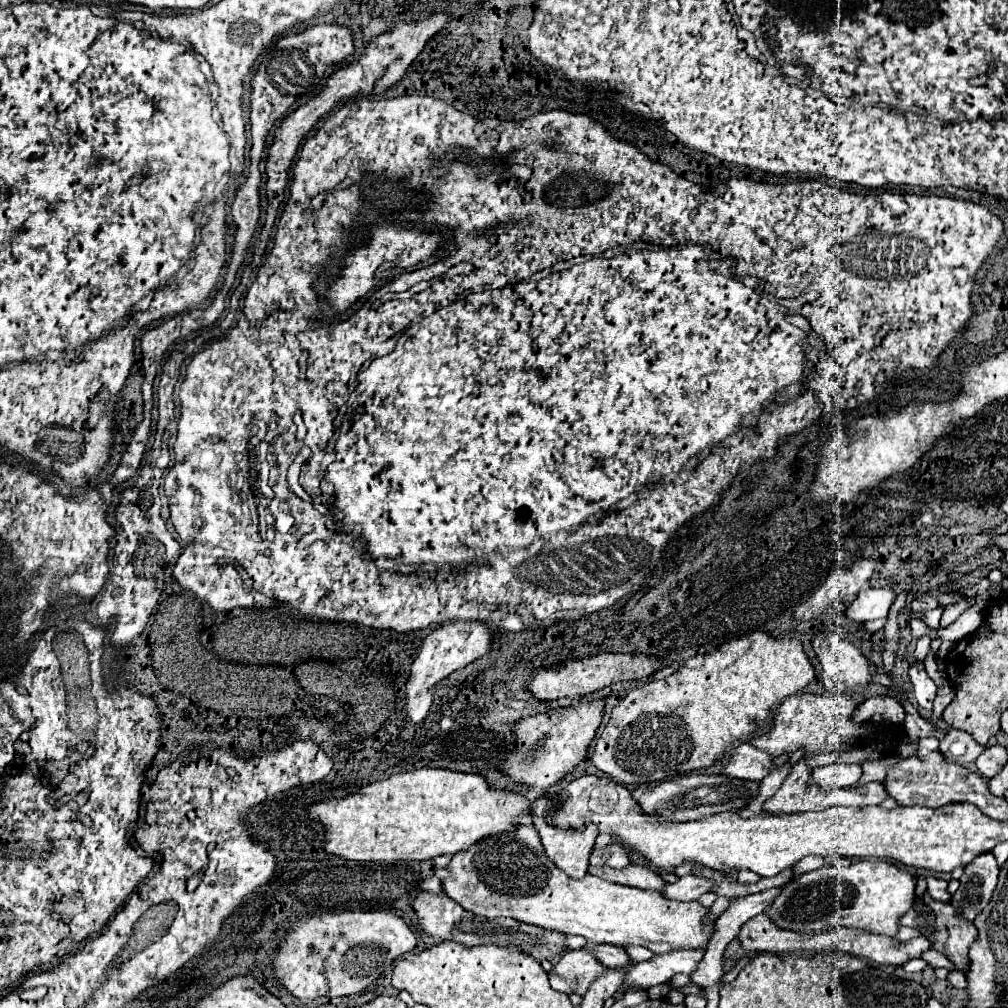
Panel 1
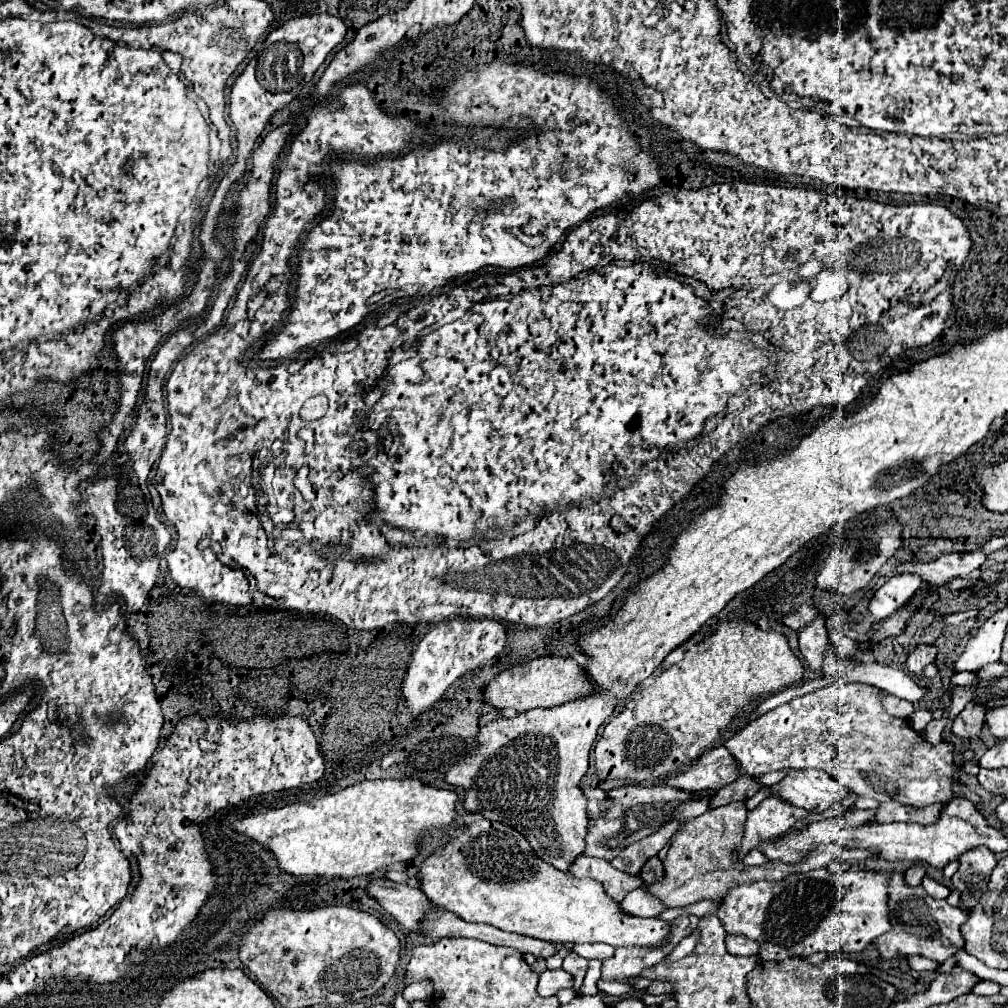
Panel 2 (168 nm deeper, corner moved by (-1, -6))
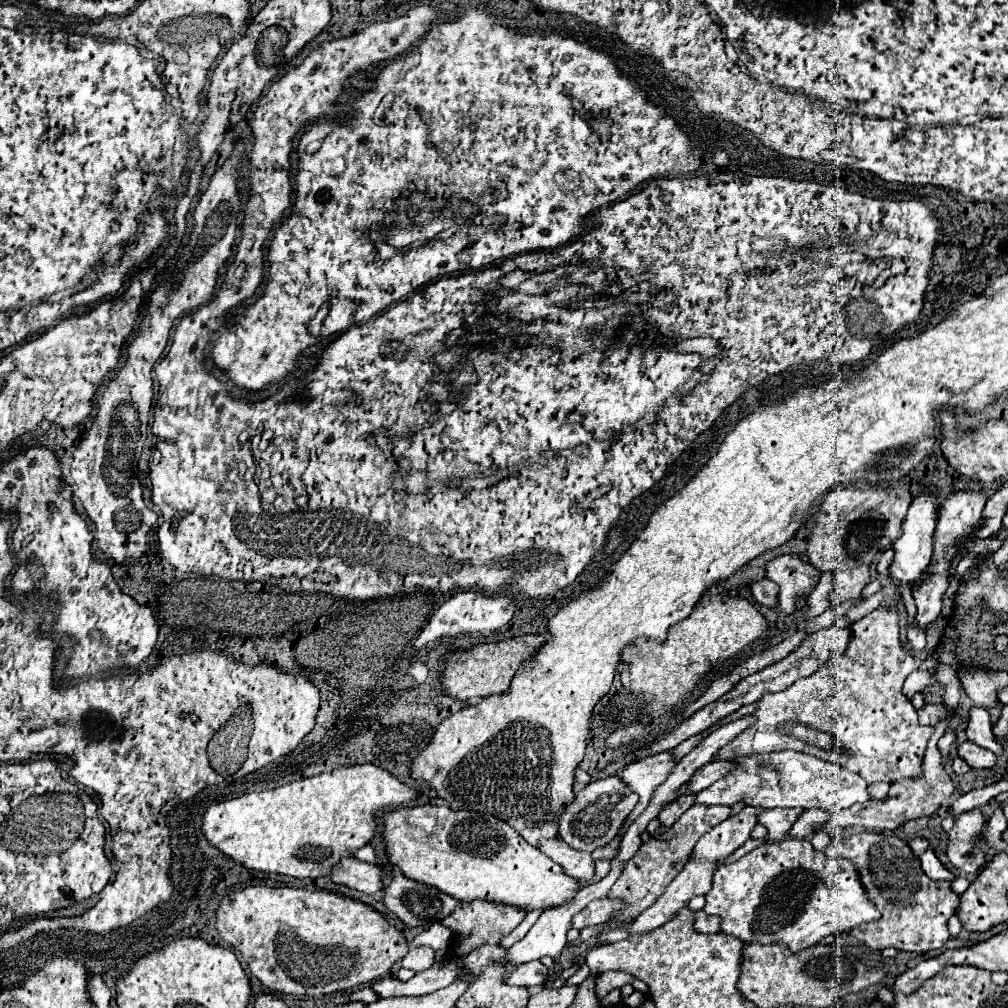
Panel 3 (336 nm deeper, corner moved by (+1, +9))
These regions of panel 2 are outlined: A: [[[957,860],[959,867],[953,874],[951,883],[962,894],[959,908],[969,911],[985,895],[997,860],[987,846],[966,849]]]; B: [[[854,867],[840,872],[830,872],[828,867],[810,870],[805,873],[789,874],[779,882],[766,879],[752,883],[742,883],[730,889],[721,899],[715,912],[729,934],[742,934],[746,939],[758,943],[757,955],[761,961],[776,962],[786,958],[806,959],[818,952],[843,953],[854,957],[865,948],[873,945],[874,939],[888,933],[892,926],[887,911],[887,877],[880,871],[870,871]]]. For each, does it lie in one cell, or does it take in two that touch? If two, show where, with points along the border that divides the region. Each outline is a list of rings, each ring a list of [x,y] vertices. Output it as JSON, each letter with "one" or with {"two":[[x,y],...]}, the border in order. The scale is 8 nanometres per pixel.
{"A":"one","B":"one"}

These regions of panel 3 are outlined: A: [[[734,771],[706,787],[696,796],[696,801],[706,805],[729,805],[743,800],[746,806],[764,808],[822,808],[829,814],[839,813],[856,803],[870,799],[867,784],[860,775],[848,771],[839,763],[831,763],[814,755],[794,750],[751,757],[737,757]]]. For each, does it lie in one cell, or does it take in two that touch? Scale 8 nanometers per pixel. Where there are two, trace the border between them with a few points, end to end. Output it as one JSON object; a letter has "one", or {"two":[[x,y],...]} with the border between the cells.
{"A":"one"}

